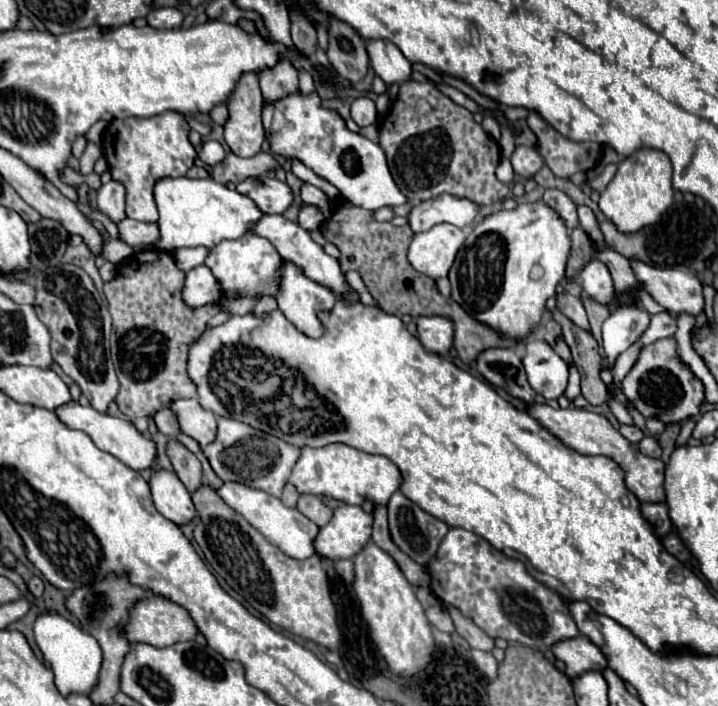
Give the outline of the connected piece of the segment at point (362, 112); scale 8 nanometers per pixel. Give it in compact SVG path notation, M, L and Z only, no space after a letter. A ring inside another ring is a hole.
M361 97L355 99L351 103L351 119L359 125L359 127L367 127L373 125L377 121L377 109L373 99L369 97Z

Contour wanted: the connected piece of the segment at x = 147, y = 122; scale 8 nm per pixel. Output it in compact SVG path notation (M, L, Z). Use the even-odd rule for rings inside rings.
M163 113L151 119L127 117L115 119L109 125L111 135L103 137L103 155L109 163L111 177L127 191L127 217L137 221L157 221L157 205L153 187L163 177L183 177L195 163L197 153L189 143L189 123L181 113Z

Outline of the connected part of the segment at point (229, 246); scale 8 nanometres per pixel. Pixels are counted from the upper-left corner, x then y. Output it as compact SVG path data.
M247 233L247 237L235 241L221 241L209 251L205 265L213 271L223 291L231 291L239 297L277 297L283 279L283 259L279 257L277 249L255 233Z

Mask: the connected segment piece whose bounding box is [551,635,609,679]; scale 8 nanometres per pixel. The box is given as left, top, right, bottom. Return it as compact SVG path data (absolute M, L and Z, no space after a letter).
M585 635L575 637L575 641L559 641L555 649L551 649L559 661L565 663L565 675L569 679L579 677L587 671L605 671L609 667L603 651L591 643Z

